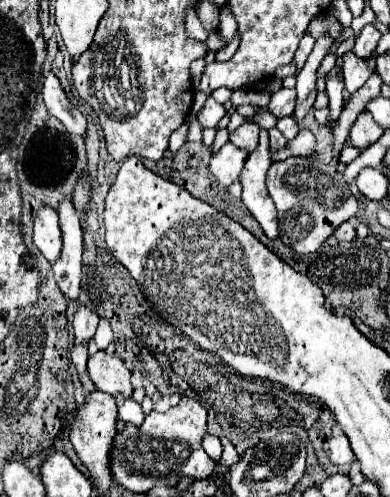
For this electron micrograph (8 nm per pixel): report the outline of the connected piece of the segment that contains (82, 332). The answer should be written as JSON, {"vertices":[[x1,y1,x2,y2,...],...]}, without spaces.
{"vertices":[[80,305,76,315,74,315,74,321,72,321,72,329,74,329,74,339,76,343,80,341,88,341,94,337,94,331,96,331,96,325,98,325,98,315,92,307,88,305]]}

